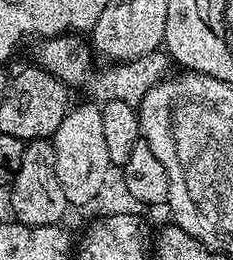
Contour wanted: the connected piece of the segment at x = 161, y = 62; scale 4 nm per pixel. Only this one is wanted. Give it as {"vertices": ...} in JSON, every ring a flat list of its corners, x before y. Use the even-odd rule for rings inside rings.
{"vertices":[[76,33,41,38,37,42,40,44,36,47,35,62,72,89,84,87,92,79,92,91,97,95,97,97,95,96,97,100,117,99,118,101,138,105,146,97,146,93,150,88,154,84,161,82,169,74,169,56,163,50,158,50,152,51,148,55,143,55,141,59,129,59,117,62,115,65,104,65,108,67,104,67,101,71,96,71,92,75,94,51,85,40,84,44,80,39,83,38]]}

